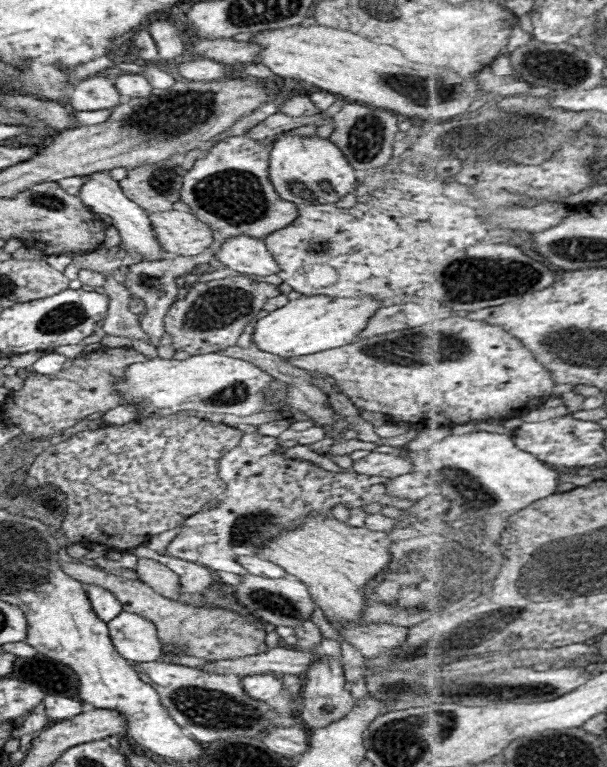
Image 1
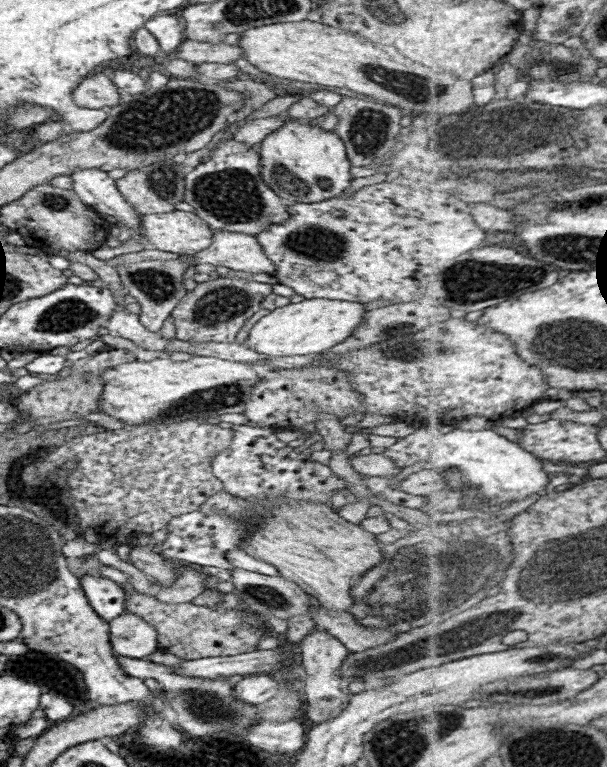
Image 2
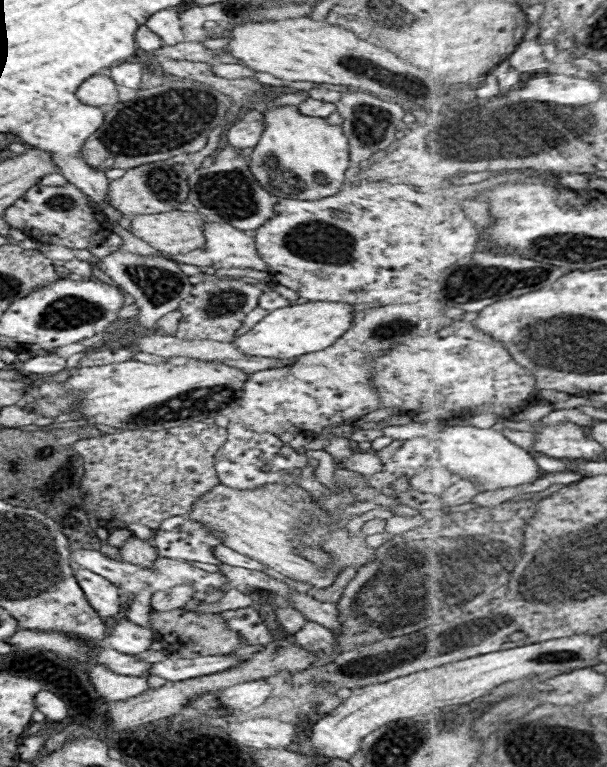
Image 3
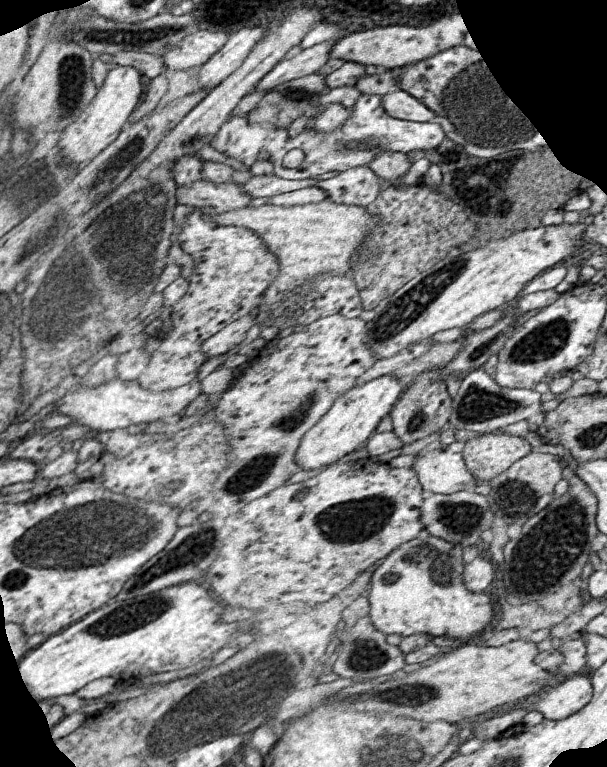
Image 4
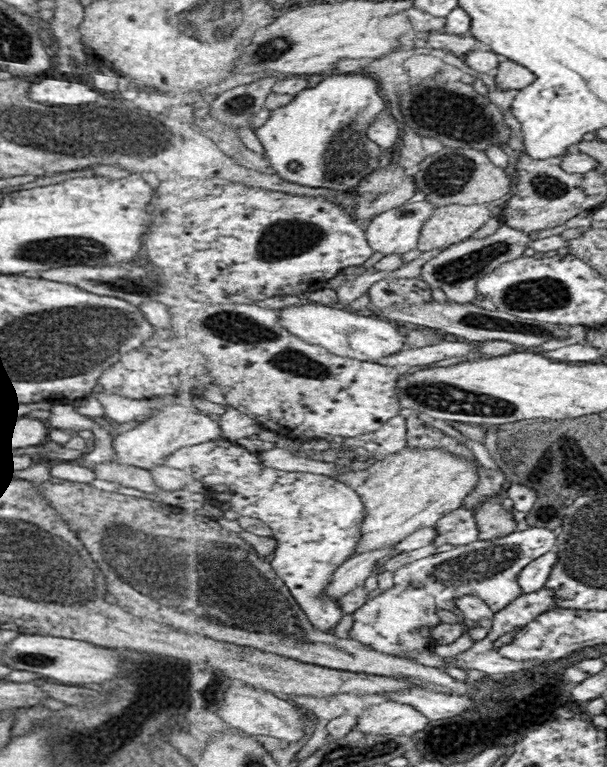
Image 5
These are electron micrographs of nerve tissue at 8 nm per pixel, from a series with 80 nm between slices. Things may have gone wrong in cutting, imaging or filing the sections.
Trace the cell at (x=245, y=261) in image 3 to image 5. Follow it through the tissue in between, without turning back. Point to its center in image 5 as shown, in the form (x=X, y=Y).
(x=396, y=232)

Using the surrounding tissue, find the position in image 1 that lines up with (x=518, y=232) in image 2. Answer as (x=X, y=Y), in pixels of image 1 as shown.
(x=518, y=232)

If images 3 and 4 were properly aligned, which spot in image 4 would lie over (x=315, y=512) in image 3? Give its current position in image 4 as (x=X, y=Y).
(x=233, y=280)

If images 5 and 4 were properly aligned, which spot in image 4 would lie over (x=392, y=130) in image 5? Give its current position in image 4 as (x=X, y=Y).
(x=492, y=565)

